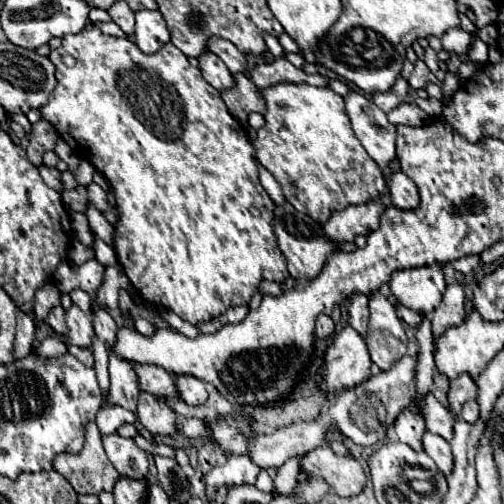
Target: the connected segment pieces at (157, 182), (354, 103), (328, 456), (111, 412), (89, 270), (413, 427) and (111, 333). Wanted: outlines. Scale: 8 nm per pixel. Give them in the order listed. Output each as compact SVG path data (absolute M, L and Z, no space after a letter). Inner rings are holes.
M89 23L81 33L65 35L61 39L61 47L51 51L49 59L57 69L55 71L57 87L49 97L49 103L41 109L43 119L53 123L57 133L79 155L79 159L89 161L111 183L113 193L115 193L117 213L119 213L117 215L117 225L115 225L113 249L117 253L117 261L119 261L123 273L129 277L129 281L133 283L133 287L137 289L141 299L145 299L145 301L149 301L153 305L161 305L165 309L171 309L181 319L195 325L195 323L209 321L211 317L217 317L217 315L225 313L229 307L247 305L251 301L251 297L255 295L255 291L259 289L259 283L263 279L283 283L289 277L285 259L283 259L283 255L281 255L281 251L277 247L277 241L275 241L275 235L273 235L273 225L271 225L275 203L265 193L265 189L261 187L259 177L257 177L259 163L257 163L257 157L255 157L255 147L249 141L249 137L247 137L247 133L243 131L241 125L239 125L239 131L237 131L239 121L229 115L225 103L219 97L219 91L203 81L201 71L197 67L193 67L189 63L189 59L173 43L167 43L157 53L147 55L147 53L139 51L139 47L135 47L133 41L105 35L105 33L99 31L99 27ZM65 55L71 55L75 59L75 65L71 65L71 67L65 65L65 61L63 61Z
M357 91L345 97L345 109L357 139L373 161L385 169L395 159L395 125L387 121L387 115L373 101Z
M329 447L307 453L299 463L299 469L307 473L309 481L323 479L327 485L331 485L331 491L341 497L361 493L365 485L365 471L361 463L351 455L339 457Z
M111 405L101 407L95 417L95 423L103 436L114 434L123 423L133 423L133 421L135 421L135 413Z
M89 259L83 265L61 263L53 273L53 281L61 293L63 291L69 293L73 289L83 289L93 297L103 281L103 267L93 259Z
M413 405L405 407L395 421L395 433L401 443L407 443L415 451L421 451L421 435L425 433L423 415L413 411Z
M93 309L91 311L91 321L93 321L95 335L101 341L105 341L107 345L113 345L115 343L115 333L117 333L117 323L113 321L113 317L105 309Z

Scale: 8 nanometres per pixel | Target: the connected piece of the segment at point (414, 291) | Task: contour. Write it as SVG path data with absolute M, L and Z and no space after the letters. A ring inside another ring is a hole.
M431 265L395 271L395 275L391 275L389 287L401 305L417 313L427 313L441 303L445 291L443 269L439 265Z

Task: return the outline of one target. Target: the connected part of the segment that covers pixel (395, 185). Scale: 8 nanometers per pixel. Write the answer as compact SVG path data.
M393 171L387 179L389 187L389 199L399 209L415 209L419 205L419 193L415 183L401 171Z

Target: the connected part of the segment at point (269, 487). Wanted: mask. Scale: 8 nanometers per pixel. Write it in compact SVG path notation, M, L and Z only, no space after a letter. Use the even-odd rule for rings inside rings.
M263 469L257 476L255 487L259 487L259 491L263 491L263 493L271 493L271 495L275 495L275 483L273 483L273 479L267 475L265 469Z

